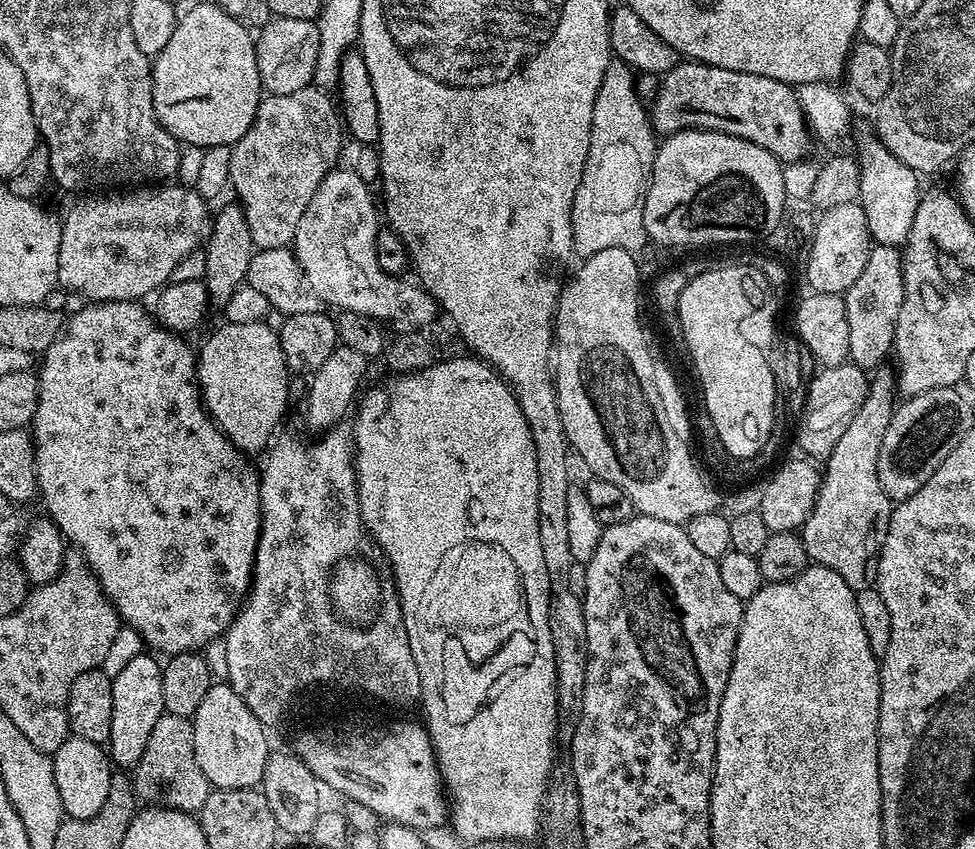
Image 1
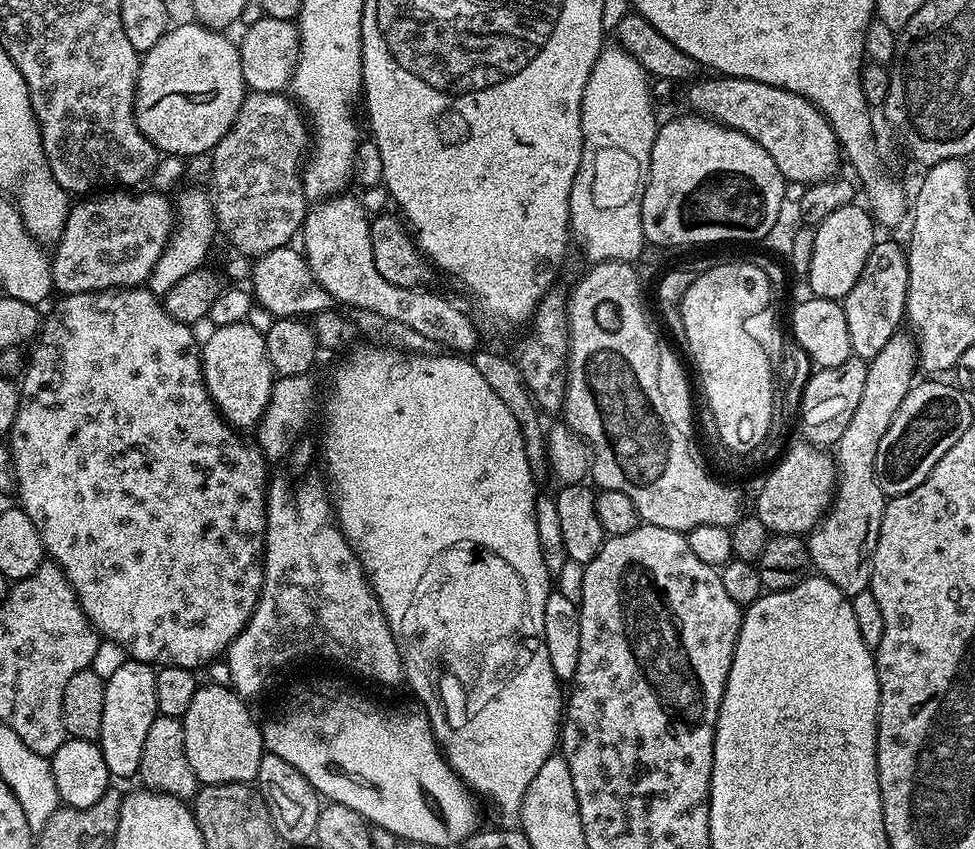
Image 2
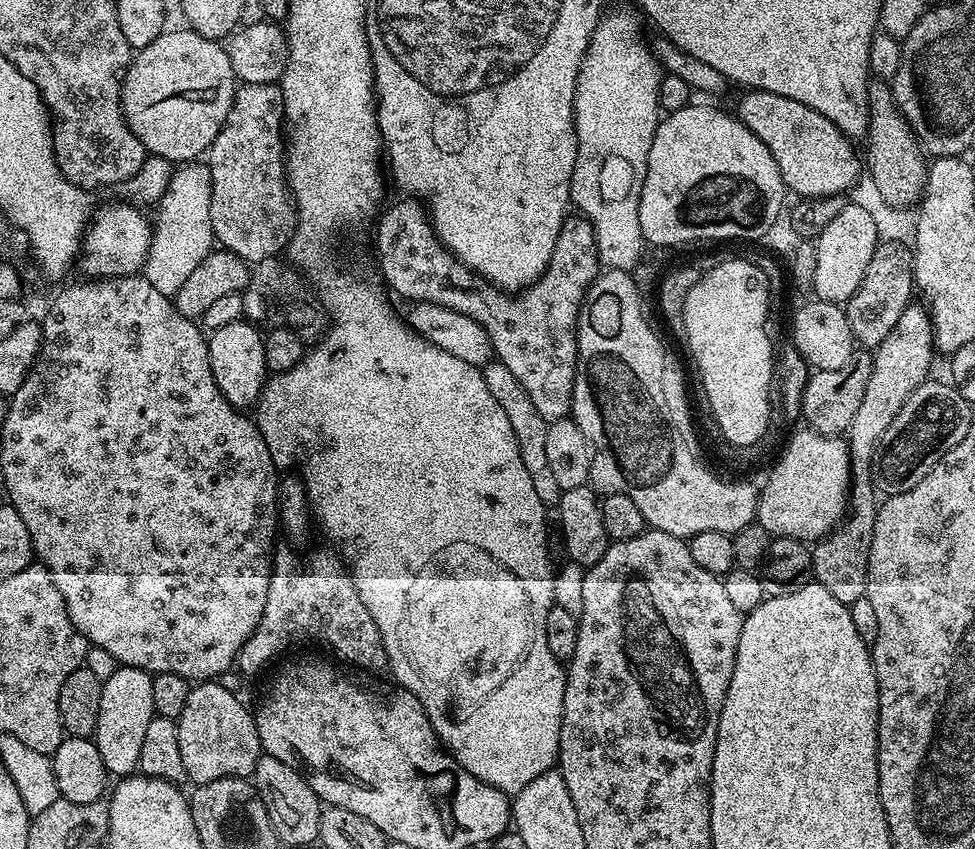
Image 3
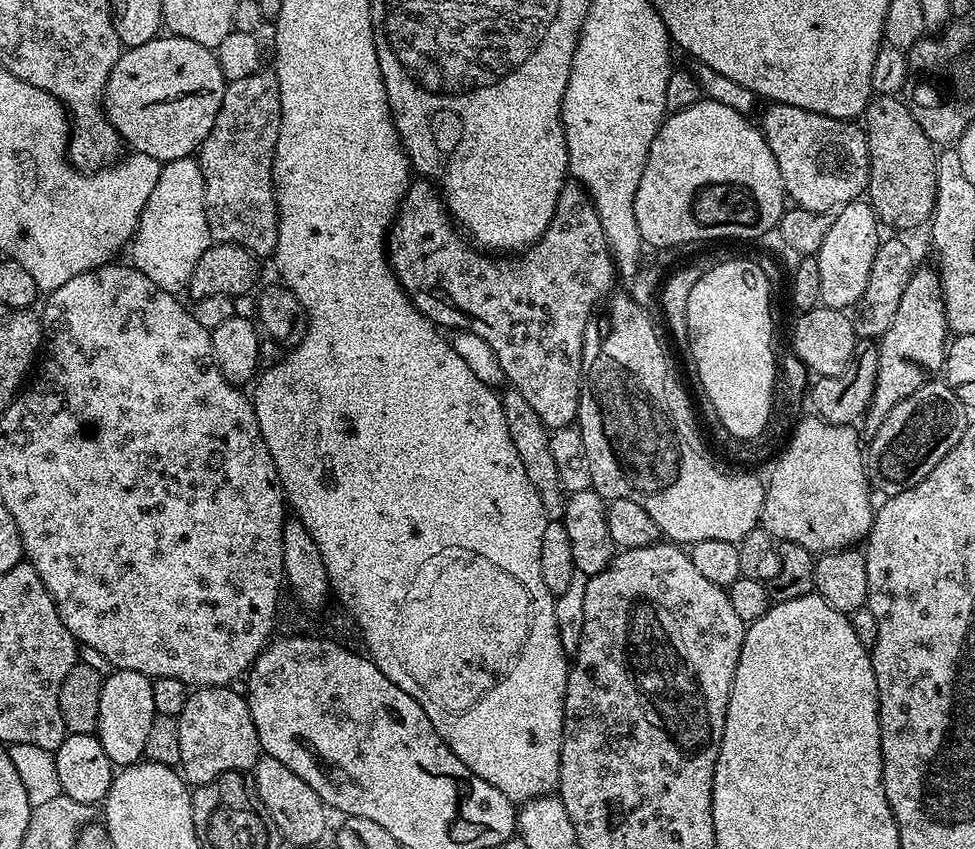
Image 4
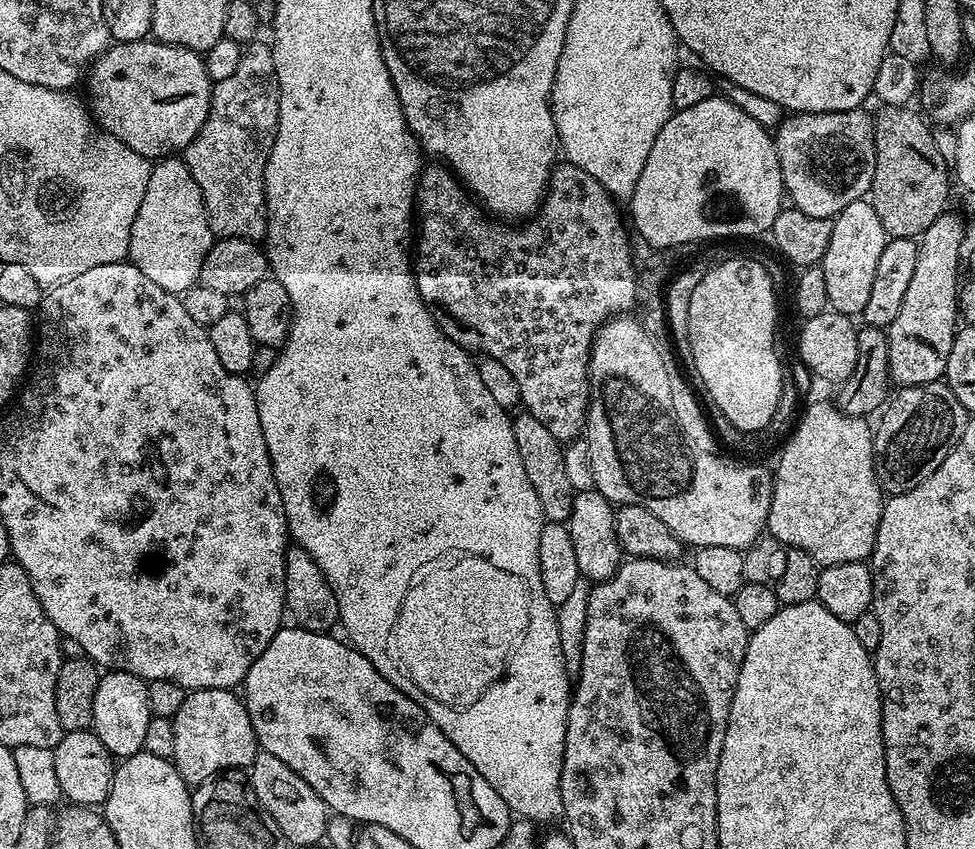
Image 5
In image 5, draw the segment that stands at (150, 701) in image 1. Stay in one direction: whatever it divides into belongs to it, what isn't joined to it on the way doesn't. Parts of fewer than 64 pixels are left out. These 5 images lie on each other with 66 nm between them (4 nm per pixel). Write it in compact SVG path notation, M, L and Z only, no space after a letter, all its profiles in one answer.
M105 671L98 682L98 690L94 690L94 718L92 719L91 731L106 746L106 750L111 752L113 757L127 758L144 751L146 742L146 726L150 726L152 721L152 711L148 701L149 685L142 678L138 678L129 672Z

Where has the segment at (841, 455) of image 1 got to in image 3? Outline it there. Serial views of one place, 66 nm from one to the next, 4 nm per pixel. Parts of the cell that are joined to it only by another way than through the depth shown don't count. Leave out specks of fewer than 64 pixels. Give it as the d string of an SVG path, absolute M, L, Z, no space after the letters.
M913 302L902 310L898 322L890 334L872 352L872 369L870 378L866 382L866 390L862 394L862 402L858 411L854 413L854 422L850 422L846 433L848 446L848 459L850 461L850 503L843 520L832 529L828 535L811 545L812 549L812 575L815 583L826 586L826 590L838 598L838 602L851 606L854 602L865 599L868 590L868 555L870 554L870 542L874 530L874 518L878 507L878 493L872 482L872 459L876 453L878 442L882 434L886 434L890 422L898 418L898 410L906 406L906 398L914 394L920 385L929 379L928 371L932 368L932 352L934 353L934 341L932 338L932 318L923 303Z

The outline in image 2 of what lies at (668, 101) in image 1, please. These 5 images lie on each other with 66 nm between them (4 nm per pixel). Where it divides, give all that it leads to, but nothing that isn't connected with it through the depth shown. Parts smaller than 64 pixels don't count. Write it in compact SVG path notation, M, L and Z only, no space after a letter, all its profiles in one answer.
M719 74L713 75L711 78L713 80L700 80L697 84L689 83L687 85L687 87L689 86L688 104L692 107L689 109L693 113L707 116L709 120L717 120L727 128L733 128L754 138L754 142L758 142L762 146L762 150L766 150L766 154L770 154L770 158L774 158L774 166L778 166L785 181L807 186L837 175L836 167L839 166L840 160L842 164L840 142L836 139L828 117L805 96L799 96L790 90L782 90L778 86L766 86L766 82L737 80L734 76Z

